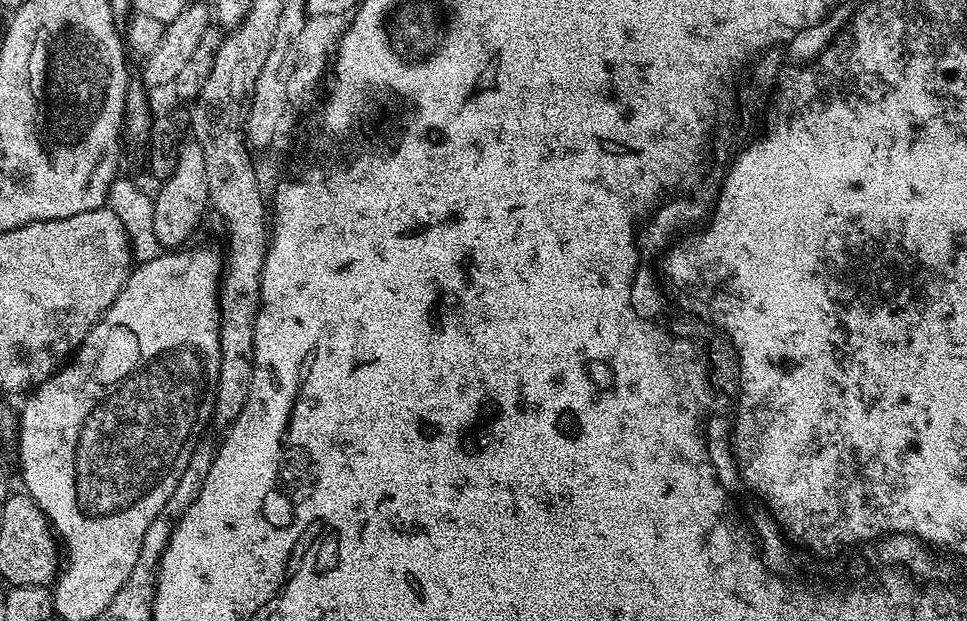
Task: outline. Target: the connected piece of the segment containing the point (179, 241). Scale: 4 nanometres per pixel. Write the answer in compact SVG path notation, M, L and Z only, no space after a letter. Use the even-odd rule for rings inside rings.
M191 138L181 139L178 144L178 162L174 174L160 185L160 193L152 201L154 212L154 234L161 249L180 250L196 232L200 219L204 216L204 207L210 204L208 183L206 182L206 162L202 162L202 146Z

